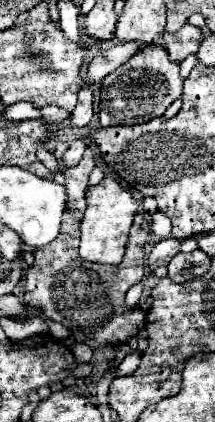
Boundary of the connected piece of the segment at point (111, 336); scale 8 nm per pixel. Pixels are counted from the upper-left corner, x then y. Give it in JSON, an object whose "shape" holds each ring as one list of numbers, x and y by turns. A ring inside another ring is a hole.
{"shape":[[66,208,60,234,48,246,34,250,34,266,24,274,24,302,40,308,46,318,68,326,76,342,84,342,92,348,128,342,134,328,144,326,144,312,140,308,126,308,124,304,126,290,144,276,146,244,151,235,150,224,144,219,136,218,132,224,124,260,118,266,102,266,96,262,84,262,78,256,80,222,72,210]]}

